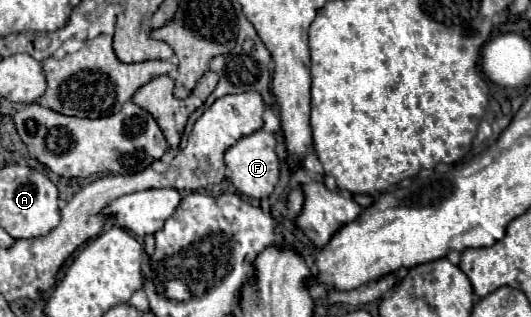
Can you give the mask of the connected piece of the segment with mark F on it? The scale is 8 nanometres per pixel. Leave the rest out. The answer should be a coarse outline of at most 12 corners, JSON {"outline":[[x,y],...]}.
{"outline":[[259,129],[227,153],[231,183],[269,197],[281,161],[273,133]]}

